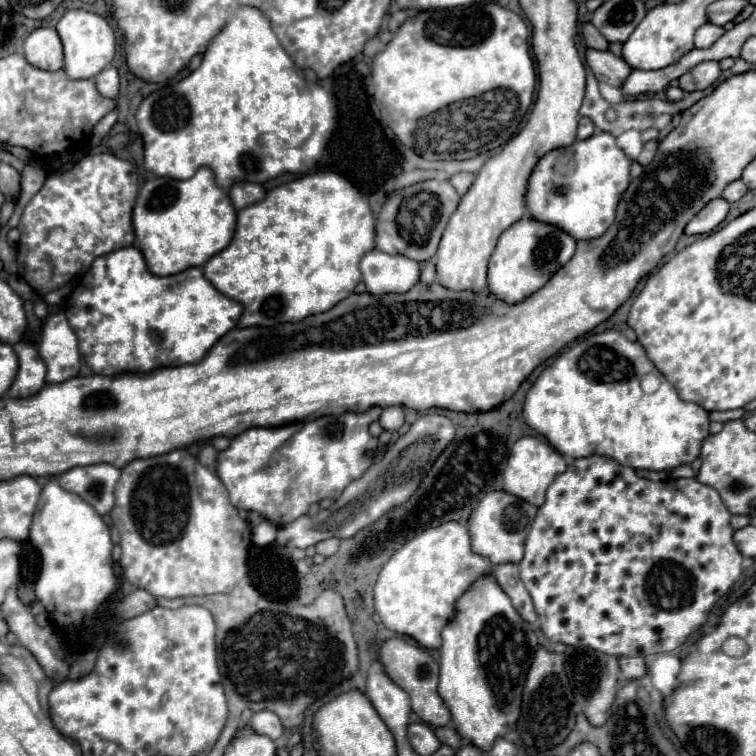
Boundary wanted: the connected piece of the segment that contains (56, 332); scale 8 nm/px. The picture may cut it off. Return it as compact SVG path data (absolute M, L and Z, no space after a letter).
M60 310L48 314L42 328L42 338L38 342L38 352L48 366L46 382L56 384L78 376L80 370L80 350L72 328L68 326L66 314Z

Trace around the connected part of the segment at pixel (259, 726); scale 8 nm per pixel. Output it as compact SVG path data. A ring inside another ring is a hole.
M268 710L254 712L248 726L252 726L258 734L268 736L270 740L280 740L282 738L282 722L274 712L268 712Z

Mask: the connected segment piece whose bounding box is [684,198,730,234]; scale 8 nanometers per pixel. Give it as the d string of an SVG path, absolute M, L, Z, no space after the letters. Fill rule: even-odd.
M722 198L710 200L688 224L686 224L686 234L708 234L712 232L720 222L724 222L728 214L730 204Z

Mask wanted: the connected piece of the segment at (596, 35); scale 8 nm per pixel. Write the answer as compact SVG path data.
M588 22L582 26L582 34L584 34L584 40L588 44L588 48L594 48L594 50L608 50L608 40Z

